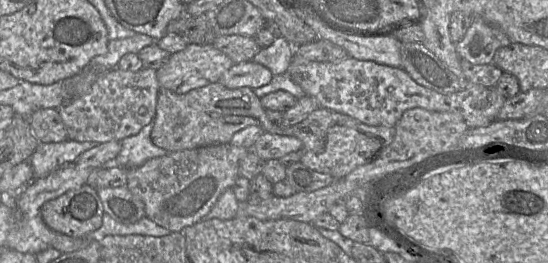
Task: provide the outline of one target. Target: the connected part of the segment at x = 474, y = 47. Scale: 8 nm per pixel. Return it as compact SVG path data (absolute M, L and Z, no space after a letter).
M473 17L464 37L456 43L456 51L459 57L472 64L491 64L497 49L510 43L510 39L500 28L482 18Z

